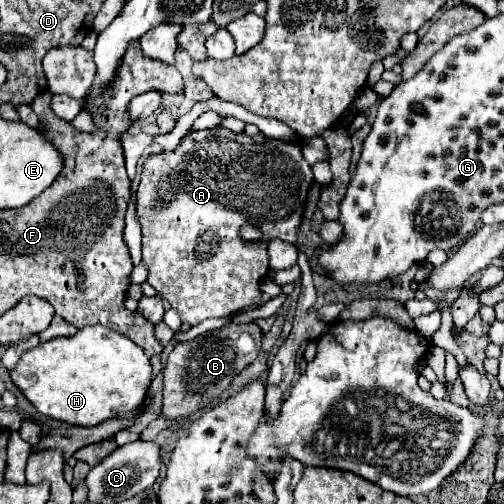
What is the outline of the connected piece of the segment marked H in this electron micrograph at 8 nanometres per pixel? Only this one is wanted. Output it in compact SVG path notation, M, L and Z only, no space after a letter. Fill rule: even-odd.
M84 326L70 338L54 338L22 354L16 368L10 372L12 382L24 392L24 396L34 404L40 414L54 420L68 422L70 426L98 426L110 418L132 420L136 410L140 410L150 396L152 384L152 364L144 350L134 344L124 334L118 334L104 326Z

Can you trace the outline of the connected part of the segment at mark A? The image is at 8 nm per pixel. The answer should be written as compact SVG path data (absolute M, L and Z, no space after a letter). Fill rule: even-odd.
M212 128L212 130L194 130L190 134L186 134L182 138L182 142L178 144L178 148L174 150L164 150L158 154L148 156L144 168L142 168L142 180L138 186L138 200L136 200L136 216L138 222L142 226L142 264L148 268L148 284L160 294L164 296L172 308L176 308L180 312L182 322L194 326L200 324L208 318L222 318L228 316L244 306L256 304L260 300L260 288L258 284L262 282L262 278L268 272L268 242L272 238L280 238L280 240L288 240L288 242L296 242L296 230L300 226L300 218L302 218L302 210L304 210L304 200L308 194L308 186L314 180L312 176L312 168L310 164L302 158L300 152L300 144L296 142L282 142L282 140L270 140L264 134L258 136L248 136L248 134L234 134L228 132L226 128ZM244 222L256 224L260 228L262 238L258 242L246 242L240 238L240 228L244 226Z

